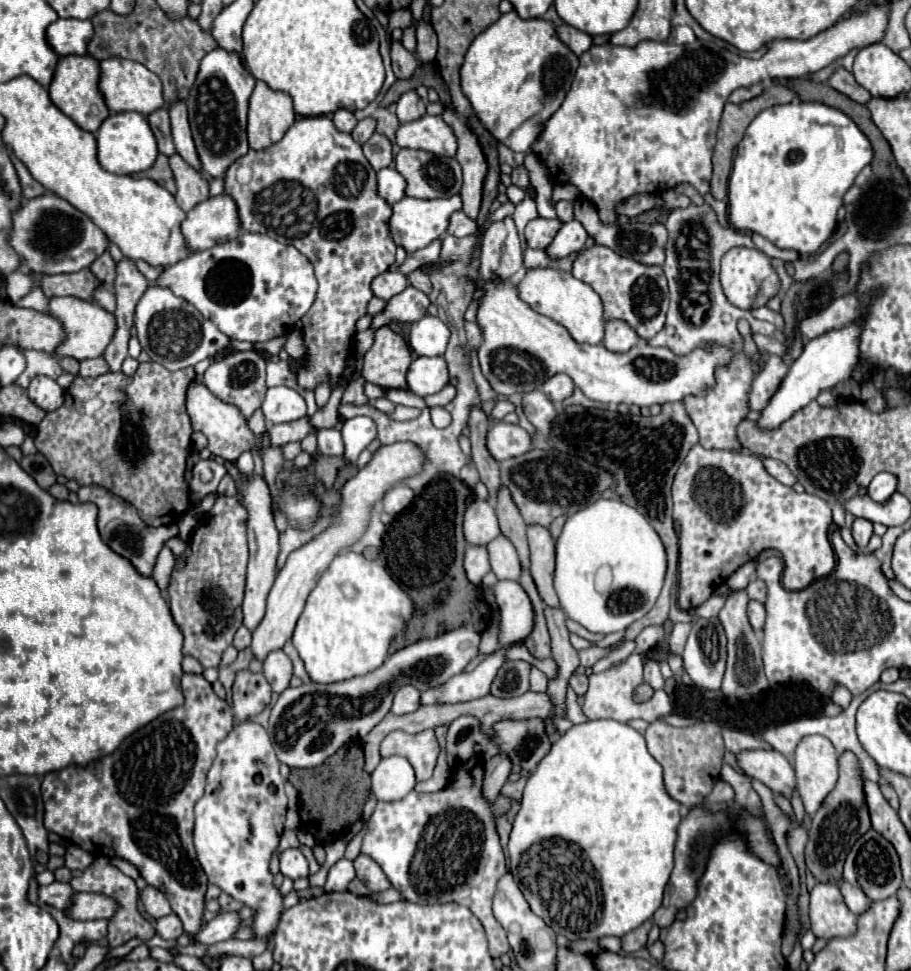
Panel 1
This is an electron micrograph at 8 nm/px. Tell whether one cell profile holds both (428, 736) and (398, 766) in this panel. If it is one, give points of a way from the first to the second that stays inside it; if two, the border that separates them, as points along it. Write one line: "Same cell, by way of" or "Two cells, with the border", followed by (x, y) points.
Two cells, with the border (382, 757), (394, 755), (405, 757), (412, 764), (412, 767), (416, 770), (416, 779), (418, 781)

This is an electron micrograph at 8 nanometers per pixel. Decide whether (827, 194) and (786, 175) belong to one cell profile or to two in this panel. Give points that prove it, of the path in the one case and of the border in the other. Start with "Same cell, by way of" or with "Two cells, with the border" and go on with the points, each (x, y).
Same cell, by way of (807, 178)

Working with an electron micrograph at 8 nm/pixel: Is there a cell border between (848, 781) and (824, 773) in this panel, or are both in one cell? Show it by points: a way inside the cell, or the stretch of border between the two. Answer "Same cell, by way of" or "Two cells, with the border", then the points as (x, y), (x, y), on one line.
Two cells, with the border (811, 817), (816, 814), (828, 793), (836, 786), (839, 777), (839, 756)

